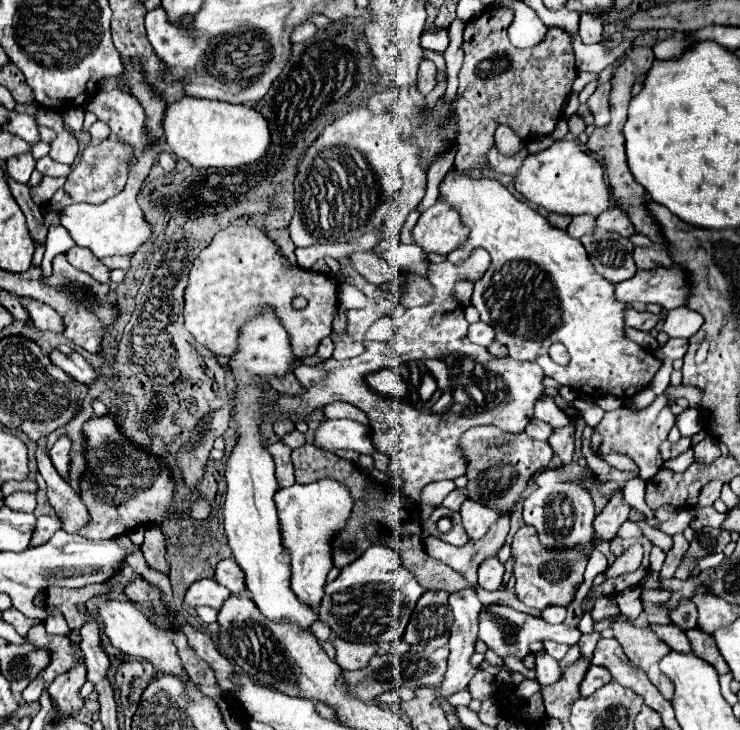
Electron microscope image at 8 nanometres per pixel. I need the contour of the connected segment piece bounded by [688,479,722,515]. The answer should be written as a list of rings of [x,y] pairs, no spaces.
[[[718,479],[716,481],[710,481],[708,485],[704,485],[702,491],[700,491],[700,495],[698,495],[698,503],[694,507],[690,507],[688,513],[696,515],[700,509],[712,507],[714,501],[720,497],[720,489],[722,489],[722,481],[718,481]]]

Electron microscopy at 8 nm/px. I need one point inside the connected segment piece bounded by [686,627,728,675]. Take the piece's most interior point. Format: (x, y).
(702, 644)

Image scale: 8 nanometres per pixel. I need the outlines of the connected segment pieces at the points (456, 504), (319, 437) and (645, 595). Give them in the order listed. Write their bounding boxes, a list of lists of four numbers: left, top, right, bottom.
[[442,489,466,511],[314,419,376,455],[641,589,671,603]]

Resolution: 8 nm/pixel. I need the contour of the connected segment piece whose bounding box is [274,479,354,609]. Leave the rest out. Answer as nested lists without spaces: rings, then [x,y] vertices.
[[[320,479],[308,485],[296,483],[292,487],[282,487],[276,491],[274,501],[282,525],[282,543],[290,549],[292,555],[290,587],[302,603],[318,609],[320,599],[324,597],[322,587],[326,583],[326,575],[334,567],[330,557],[330,537],[346,525],[354,501],[348,489],[334,479]]]

